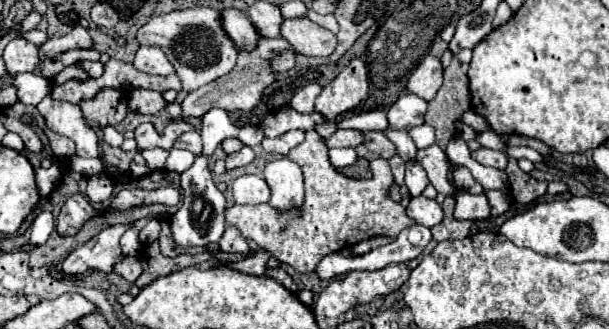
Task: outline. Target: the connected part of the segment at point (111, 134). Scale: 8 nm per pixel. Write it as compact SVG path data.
M104 127L104 129L102 129L102 135L104 135L104 141L106 141L108 145L112 145L112 147L120 147L122 141L124 141L122 133L120 133L116 127Z

